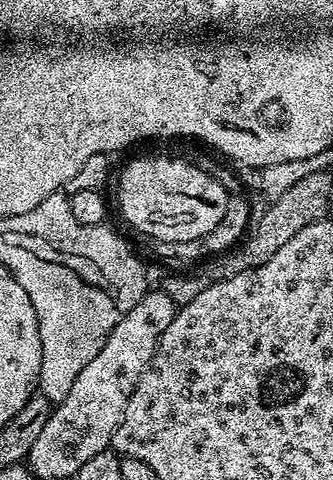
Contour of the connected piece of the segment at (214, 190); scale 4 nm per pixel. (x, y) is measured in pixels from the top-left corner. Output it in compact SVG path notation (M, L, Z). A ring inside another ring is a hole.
M147 154L144 158L135 158L132 162L127 162L123 166L123 171L118 171L117 182L119 178L119 214L136 230L139 234L144 234L147 240L165 240L166 242L188 242L189 240L197 240L201 236L205 236L205 232L213 232L213 228L217 228L217 224L221 224L221 216L225 216L225 208L227 207L227 199L229 190L226 190L213 175L207 170L202 170L199 166L194 166L191 162L186 162L183 158L170 158L167 154Z

